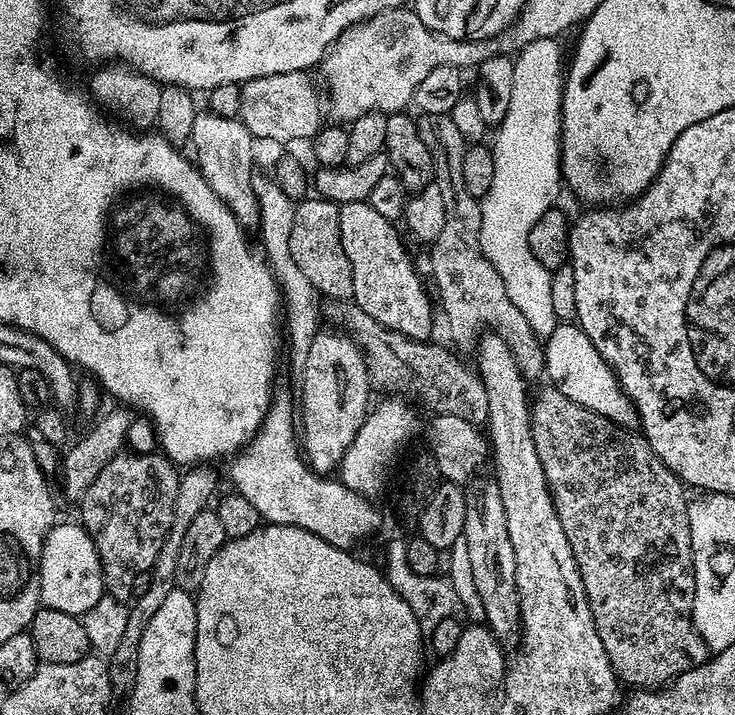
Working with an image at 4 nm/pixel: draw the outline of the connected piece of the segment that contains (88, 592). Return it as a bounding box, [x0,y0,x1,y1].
[39,522,106,618]

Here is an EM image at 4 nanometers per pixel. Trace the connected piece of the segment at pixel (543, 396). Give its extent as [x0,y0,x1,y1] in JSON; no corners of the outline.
[530,386,710,690]

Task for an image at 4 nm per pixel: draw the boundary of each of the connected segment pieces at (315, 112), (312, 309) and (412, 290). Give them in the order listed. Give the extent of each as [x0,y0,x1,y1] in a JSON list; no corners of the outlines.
[[238,72,326,144],[251,173,322,383],[338,200,434,342]]

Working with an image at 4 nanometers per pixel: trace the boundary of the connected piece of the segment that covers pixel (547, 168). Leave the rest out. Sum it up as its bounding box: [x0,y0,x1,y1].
[480,38,565,338]

